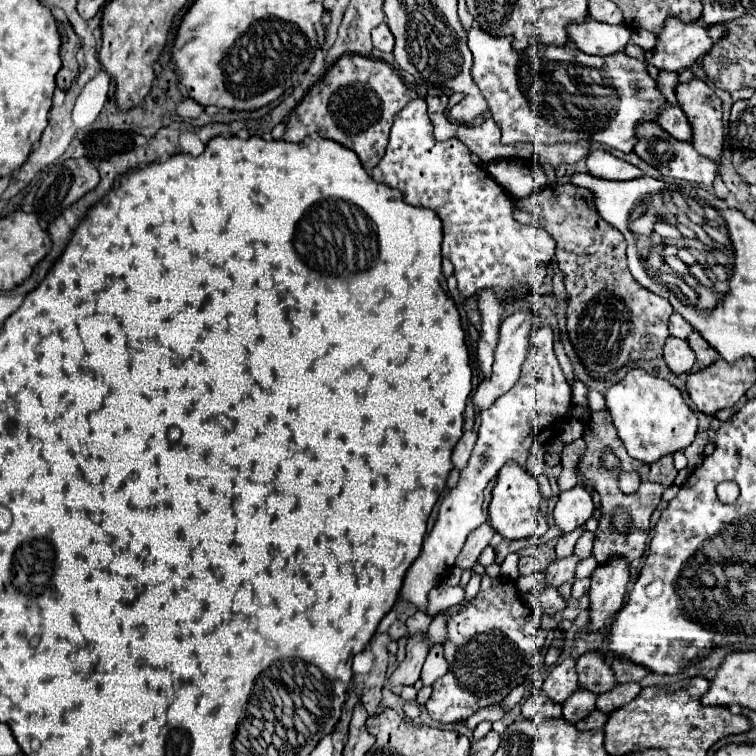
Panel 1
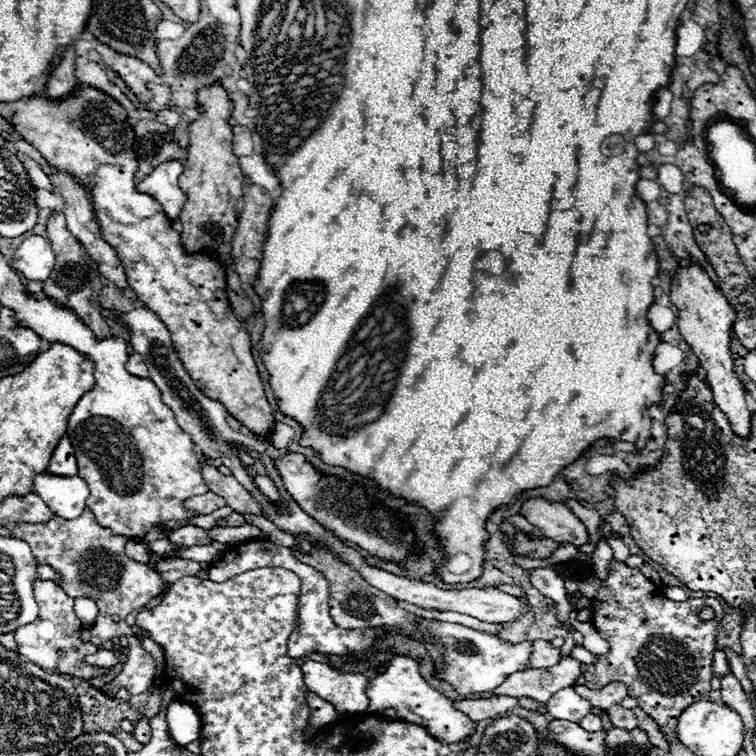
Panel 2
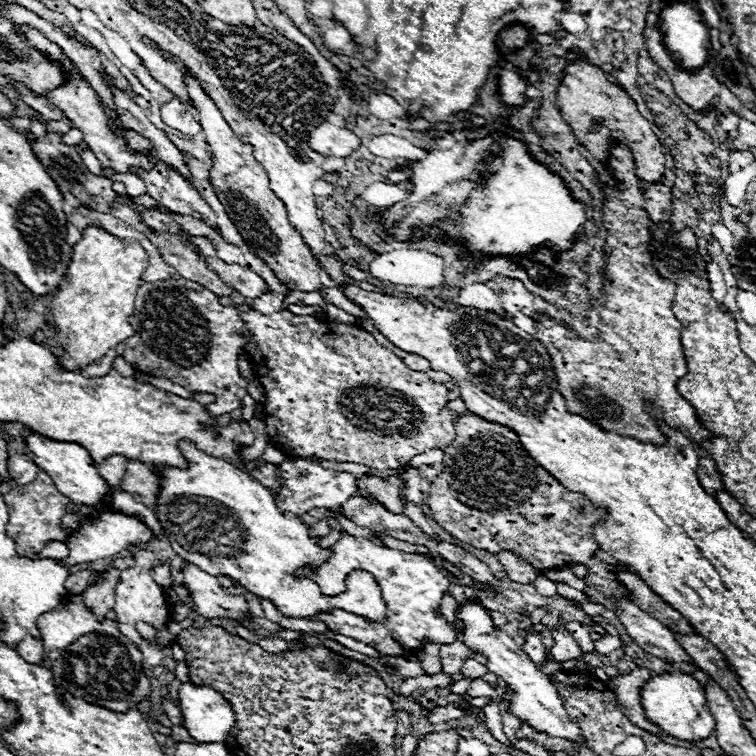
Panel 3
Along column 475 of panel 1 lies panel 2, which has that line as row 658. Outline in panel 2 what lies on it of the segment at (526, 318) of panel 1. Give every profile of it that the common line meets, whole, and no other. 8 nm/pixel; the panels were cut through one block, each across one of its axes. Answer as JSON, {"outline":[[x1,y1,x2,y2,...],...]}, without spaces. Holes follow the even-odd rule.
{"outline":[[404,656,392,658,386,674,370,678,370,682,366,684,366,692,370,698,368,714,382,714,384,710,394,708,400,720,424,726,428,734,432,734,432,738,438,742,444,744,466,742,476,734,476,722,472,722,464,712,456,710,450,698,442,696,432,686,428,686,418,672,418,664,412,658,404,658]]}

